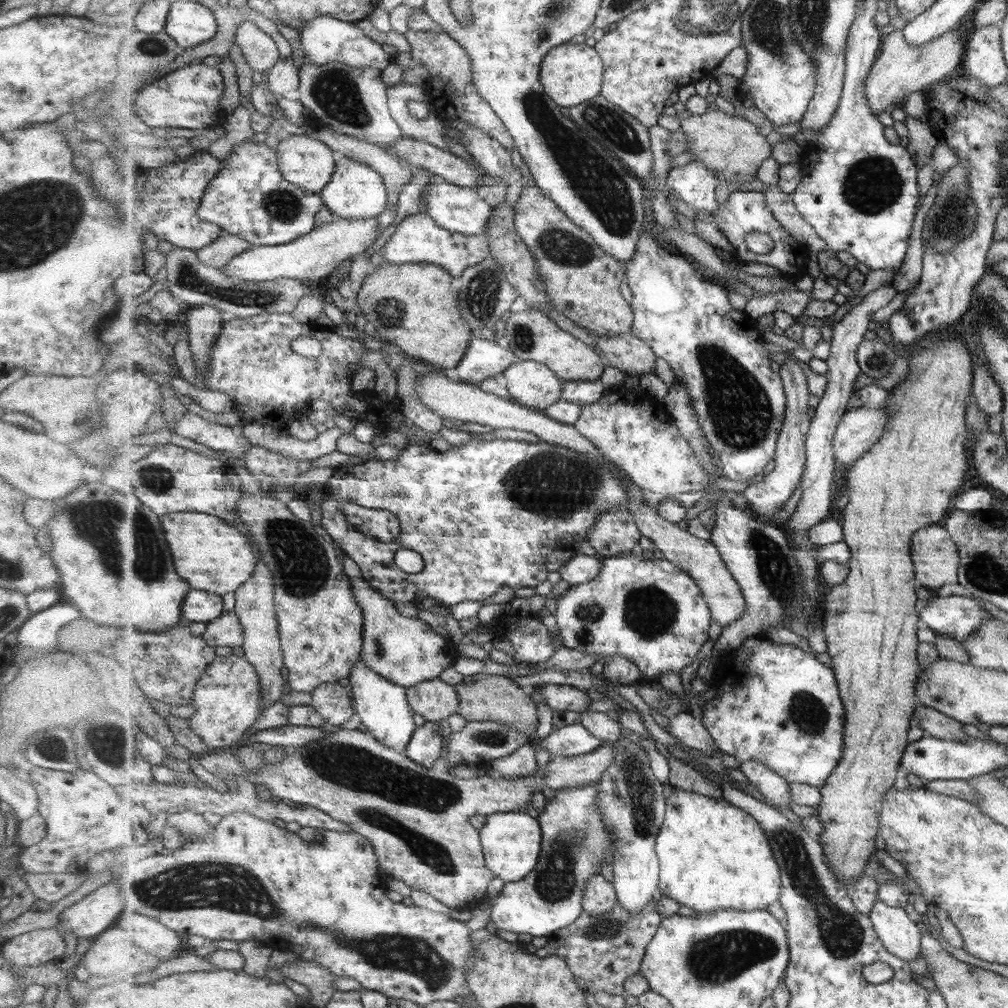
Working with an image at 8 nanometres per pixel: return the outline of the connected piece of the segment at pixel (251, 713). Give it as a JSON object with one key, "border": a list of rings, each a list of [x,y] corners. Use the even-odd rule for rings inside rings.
{"border":[[[218,656],[205,671],[204,676],[197,683],[196,692],[194,692],[194,701],[192,705],[196,708],[194,715],[189,718],[190,728],[196,733],[202,742],[206,743],[212,750],[233,748],[233,744],[253,726],[253,722],[259,718],[262,710],[262,688],[260,685],[260,676],[253,666],[244,656]]]}

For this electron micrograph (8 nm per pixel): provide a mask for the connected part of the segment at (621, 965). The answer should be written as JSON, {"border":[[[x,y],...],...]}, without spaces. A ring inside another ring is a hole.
{"border":[[[652,900],[638,914],[627,912],[620,902],[612,912],[606,914],[589,914],[585,910],[571,926],[550,935],[547,946],[537,950],[536,954],[543,958],[565,958],[581,988],[593,995],[603,991],[626,996],[624,984],[641,970],[649,944],[653,942],[653,937],[661,926],[663,918],[657,912],[657,903],[658,900]]]}

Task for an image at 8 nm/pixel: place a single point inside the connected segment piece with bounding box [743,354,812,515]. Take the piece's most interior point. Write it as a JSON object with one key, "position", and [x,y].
{"position":[767,497]}

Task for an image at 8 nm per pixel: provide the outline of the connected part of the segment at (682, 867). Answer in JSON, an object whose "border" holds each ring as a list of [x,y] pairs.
{"border":[[[674,787],[667,799],[664,824],[656,840],[656,852],[661,865],[659,889],[664,896],[692,908],[696,914],[731,909],[741,912],[768,910],[780,900],[783,890],[781,867],[759,821],[723,797],[713,798]]]}

